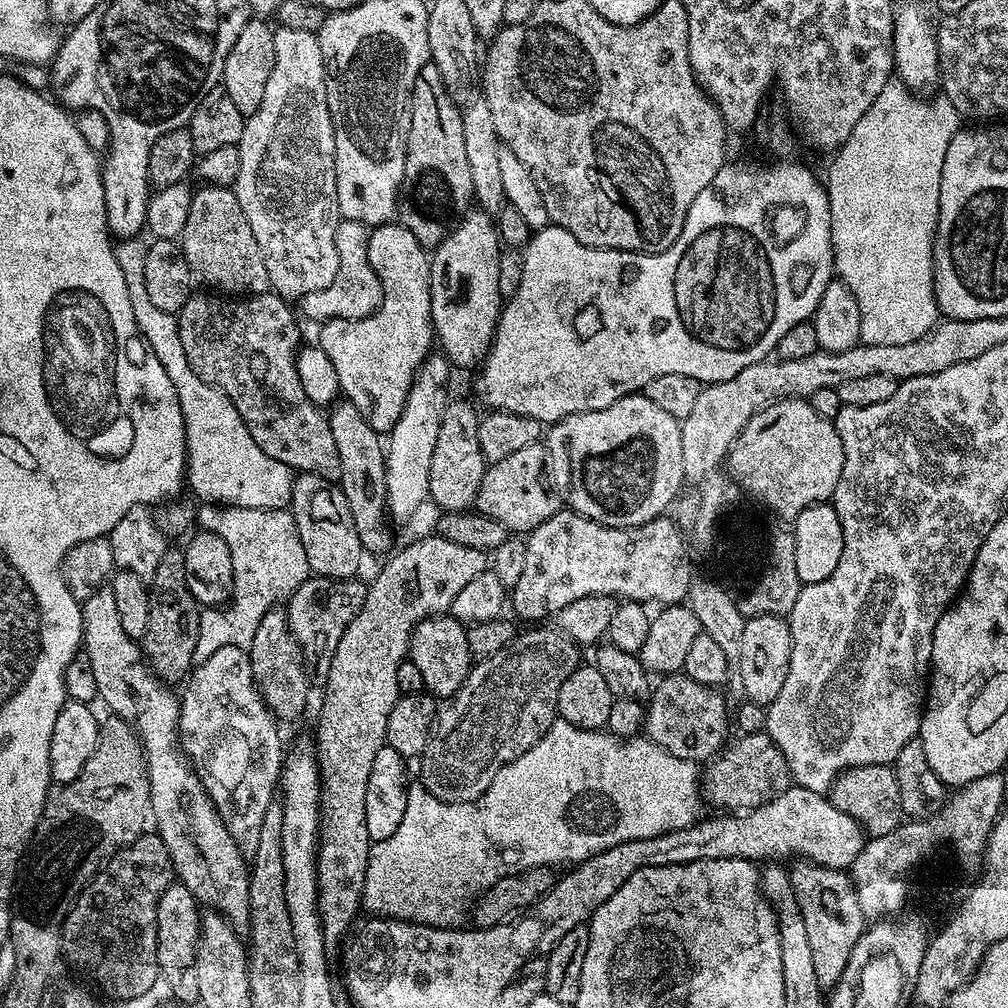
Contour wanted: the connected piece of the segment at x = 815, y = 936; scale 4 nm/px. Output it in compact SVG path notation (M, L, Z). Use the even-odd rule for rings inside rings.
M797 859L788 876L806 925L818 986L821 990L831 990L842 978L846 962L850 962L850 954L854 954L854 946L866 927L856 888L847 871L813 864L811 860Z

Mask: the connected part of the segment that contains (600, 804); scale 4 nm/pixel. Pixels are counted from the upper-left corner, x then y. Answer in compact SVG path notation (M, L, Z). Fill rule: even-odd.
M557 718L550 726L550 730L546 730L542 739L534 746L530 746L530 750L526 750L526 754L514 758L506 766L502 766L502 770L498 770L486 794L482 794L471 804L447 804L434 798L424 789L423 784L413 783L406 798L406 814L402 814L402 823L398 825L398 830L394 830L390 838L375 841L370 850L362 904L367 911L369 908L372 911L369 913L376 918L391 918L414 924L431 924L434 928L447 928L457 923L456 900L464 900L467 896L472 898L483 893L485 888L498 882L501 876L513 876L516 872L524 872L528 868L546 868L557 866L556 864L575 866L582 860L589 860L591 856L602 854L602 850L610 850L610 846L619 846L622 842L634 842L636 838L654 838L672 830L689 828L701 815L700 804L702 805L702 784L698 779L697 761L683 760L663 752L657 744L653 744L647 738L621 738L607 730L579 728Z

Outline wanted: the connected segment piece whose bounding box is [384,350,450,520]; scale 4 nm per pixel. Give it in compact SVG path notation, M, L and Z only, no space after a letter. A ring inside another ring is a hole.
M436 350L429 354L416 371L406 406L392 431L386 436L386 494L388 495L387 515L396 520L408 520L429 499L428 484L430 480L431 459L434 444L439 434L444 407L450 396L444 393L448 384L450 365L447 356Z

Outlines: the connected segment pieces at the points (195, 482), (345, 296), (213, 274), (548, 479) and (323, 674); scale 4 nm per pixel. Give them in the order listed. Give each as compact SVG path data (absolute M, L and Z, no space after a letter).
M140 238L130 240L117 239L114 247L116 257L118 258L118 270L122 270L122 278L126 278L126 290L130 294L130 306L134 310L134 322L138 322L138 330L144 336L144 340L148 343L148 348L154 350L154 358L158 358L158 362L162 362L162 370L166 370L166 374L170 378L170 382L174 382L174 390L178 394L178 406L182 406L182 418L184 419L184 429L186 430L186 444L188 446L188 455L186 457L186 484L192 492L197 496L197 501L205 504L219 504L226 507L250 507L250 508L281 508L287 509L292 503L292 481L294 473L291 468L287 468L282 462L277 462L275 458L270 458L270 454L262 454L262 450L258 450L258 446L254 442L254 438L250 438L250 430L246 426L246 422L242 422L242 414L238 414L238 410L234 406L234 402L220 388L215 388L213 384L202 382L202 378L198 378L198 374L194 374L194 370L190 370L190 362L186 362L186 350L182 350L182 338L178 338L178 322L176 316L166 310L158 310L158 306L154 306L154 301L148 295L146 290L146 250L148 244Z
M341 219L334 234L334 243L338 250L338 274L334 282L326 289L315 290L298 300L299 311L315 322L325 320L361 320L376 311L382 302L382 286L378 274L374 274L374 266L370 266L368 257L369 229L362 222Z
M204 184L192 193L190 212L180 245L193 277L216 290L242 296L271 291L271 282L254 232L235 191L227 185Z
M537 442L507 455L501 461L489 463L478 486L474 508L486 518L494 518L494 522L512 534L530 533L546 522L546 518L561 511L562 501L552 487L552 473L548 470L547 447Z
M313 575L298 585L287 598L288 625L304 656L304 666L313 685L323 686L326 682L334 650L338 650L338 642L342 642L342 634L346 634L346 626L350 626L354 614L358 614L367 593L365 581L360 581L360 578L331 580Z

